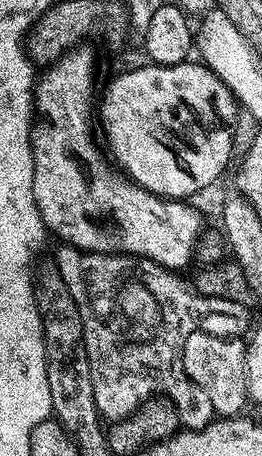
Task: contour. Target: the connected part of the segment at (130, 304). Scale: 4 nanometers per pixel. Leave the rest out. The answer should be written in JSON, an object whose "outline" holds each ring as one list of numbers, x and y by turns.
{"outline":[[63,245,61,249,54,262,78,306,90,362,95,406,101,417,115,422,128,416,152,395,164,395,172,401,184,400,184,380,189,375,184,371,181,356,186,339,199,331,203,324,212,324,212,316,208,316,208,312,212,312,212,304,220,308,220,304,226,304,227,301,198,295,188,289,187,283,183,283,177,273,152,260,83,252,71,245]]}

